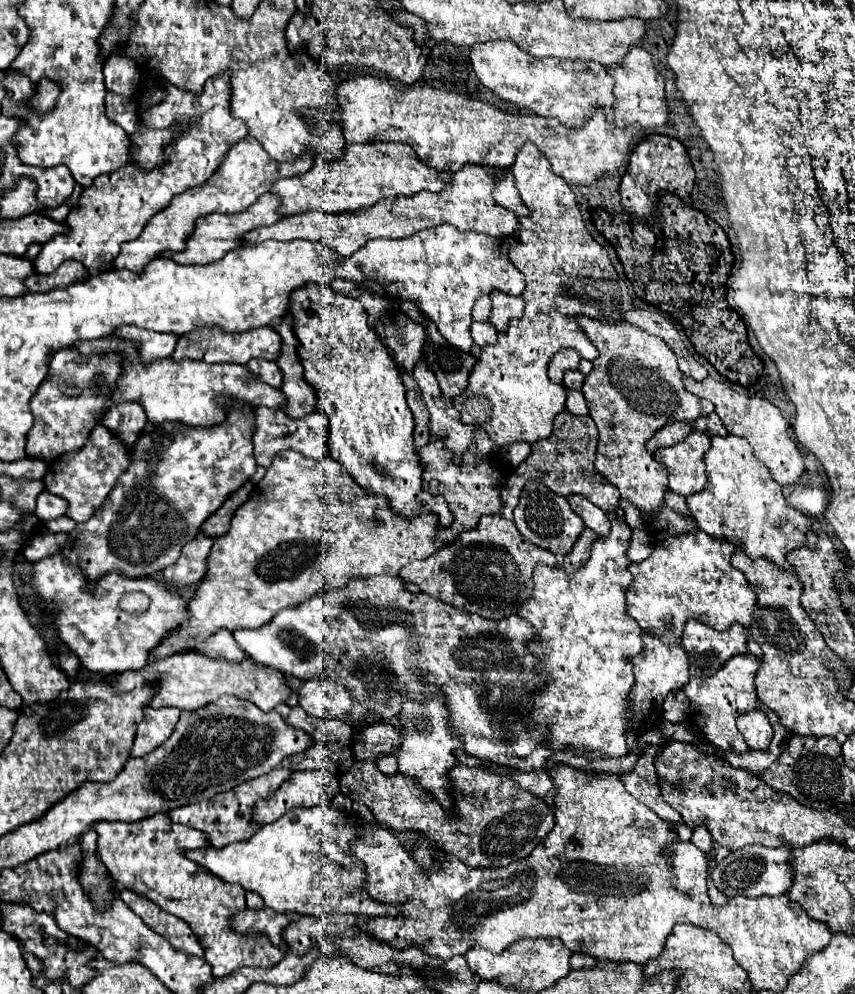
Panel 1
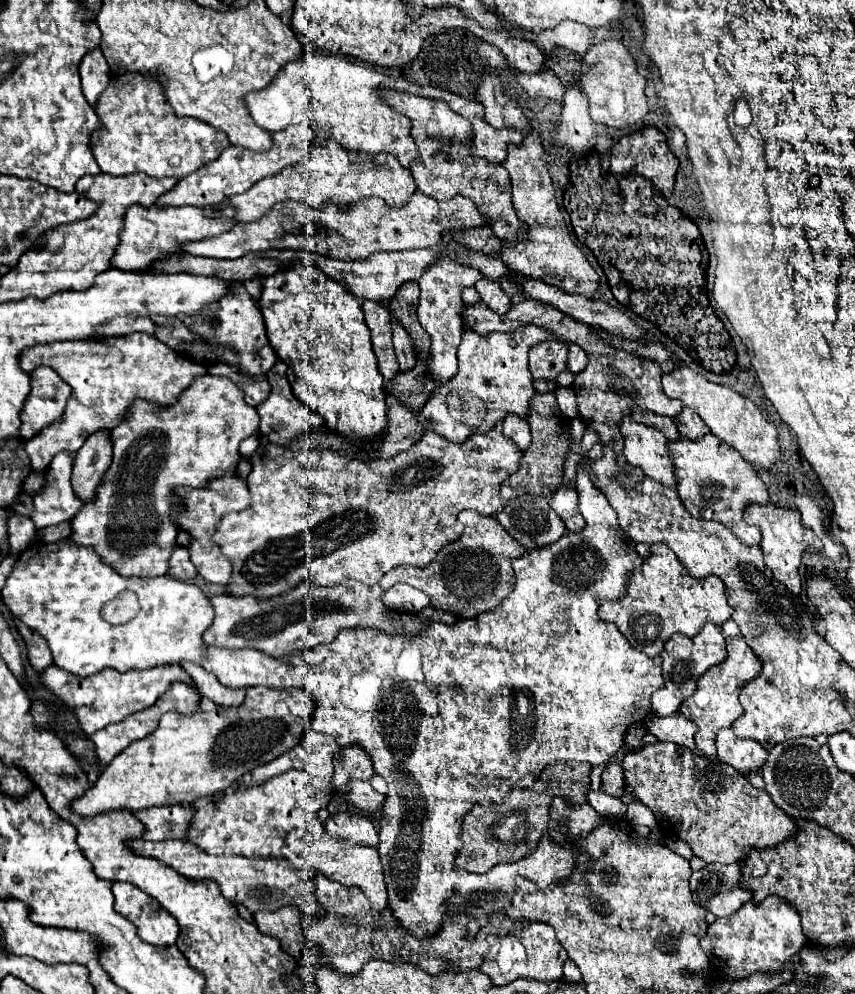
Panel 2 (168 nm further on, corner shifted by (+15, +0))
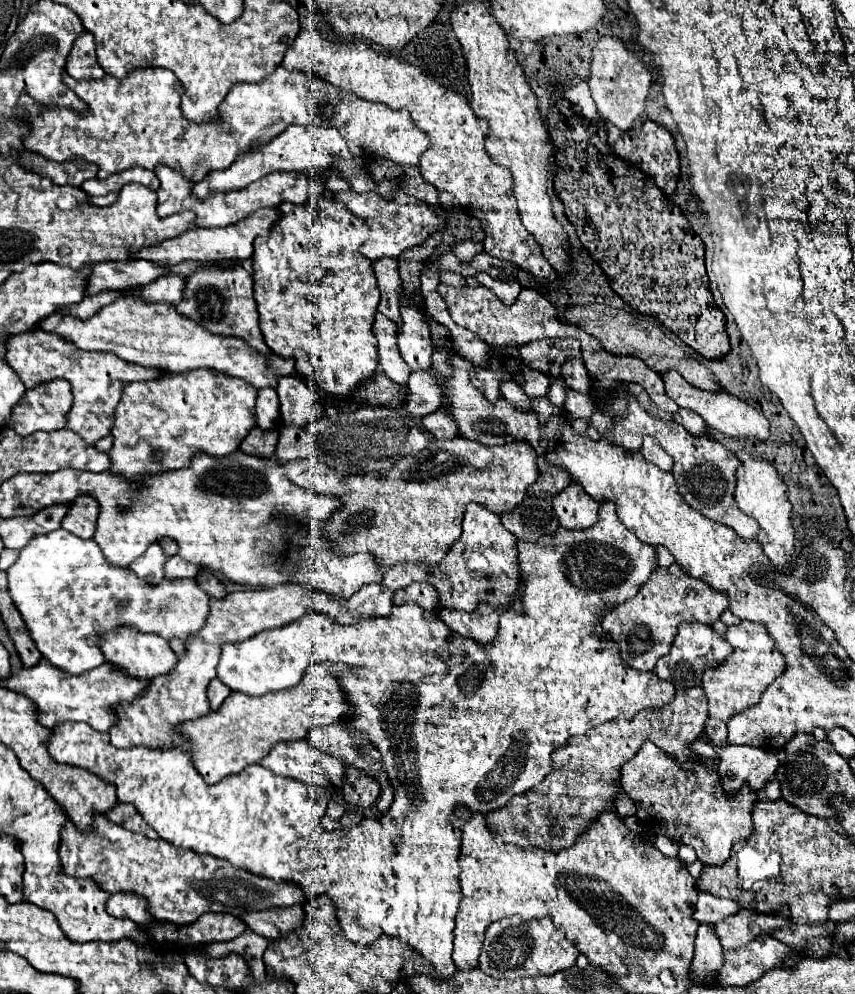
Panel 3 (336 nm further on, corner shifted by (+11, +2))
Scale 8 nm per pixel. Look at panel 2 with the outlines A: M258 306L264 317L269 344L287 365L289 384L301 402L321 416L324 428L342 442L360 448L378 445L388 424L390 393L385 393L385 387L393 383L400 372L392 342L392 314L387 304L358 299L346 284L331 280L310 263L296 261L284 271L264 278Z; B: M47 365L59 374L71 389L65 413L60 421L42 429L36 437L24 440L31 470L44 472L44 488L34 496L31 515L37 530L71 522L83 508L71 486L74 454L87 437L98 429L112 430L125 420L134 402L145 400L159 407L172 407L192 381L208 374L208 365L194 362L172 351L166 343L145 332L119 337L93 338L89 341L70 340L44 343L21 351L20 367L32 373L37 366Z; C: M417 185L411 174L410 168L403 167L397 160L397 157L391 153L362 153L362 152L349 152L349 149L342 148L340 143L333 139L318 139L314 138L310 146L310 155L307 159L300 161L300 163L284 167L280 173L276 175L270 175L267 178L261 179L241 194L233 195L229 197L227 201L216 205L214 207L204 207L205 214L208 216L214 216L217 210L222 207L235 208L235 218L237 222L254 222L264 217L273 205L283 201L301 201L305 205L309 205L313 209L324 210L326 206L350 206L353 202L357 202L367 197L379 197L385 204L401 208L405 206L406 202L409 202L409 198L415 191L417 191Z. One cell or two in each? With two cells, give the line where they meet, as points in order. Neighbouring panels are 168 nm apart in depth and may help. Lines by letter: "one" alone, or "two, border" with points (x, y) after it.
A: two, border (361, 300), (360, 309), (369, 332), (378, 371), (388, 383)
B: two, border (74, 453), (68, 450), (59, 451), (49, 461), (44, 471)
C: one

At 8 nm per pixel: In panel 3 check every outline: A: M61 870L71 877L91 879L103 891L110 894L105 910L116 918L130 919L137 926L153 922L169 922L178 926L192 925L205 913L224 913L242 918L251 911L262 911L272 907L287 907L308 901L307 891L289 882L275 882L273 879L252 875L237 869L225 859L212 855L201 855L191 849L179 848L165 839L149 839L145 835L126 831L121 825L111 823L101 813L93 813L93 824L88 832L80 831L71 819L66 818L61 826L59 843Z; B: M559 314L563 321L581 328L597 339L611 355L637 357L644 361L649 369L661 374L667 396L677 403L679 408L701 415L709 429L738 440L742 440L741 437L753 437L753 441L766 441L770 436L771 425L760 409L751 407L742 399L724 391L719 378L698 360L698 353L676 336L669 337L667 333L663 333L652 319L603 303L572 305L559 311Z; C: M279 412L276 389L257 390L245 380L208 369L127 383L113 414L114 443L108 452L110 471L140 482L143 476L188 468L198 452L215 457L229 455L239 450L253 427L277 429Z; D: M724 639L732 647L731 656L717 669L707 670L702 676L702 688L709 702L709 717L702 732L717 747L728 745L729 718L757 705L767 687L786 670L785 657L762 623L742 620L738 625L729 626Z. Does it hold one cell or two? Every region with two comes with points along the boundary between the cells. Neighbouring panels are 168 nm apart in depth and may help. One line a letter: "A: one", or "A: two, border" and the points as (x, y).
A: two, border (110, 895), (119, 892), (134, 892), (140, 895), (147, 902), (148, 913), (155, 920)
B: two, border (660, 373), (673, 368), (687, 381), (701, 389), (707, 391), (722, 390)
C: two, border (258, 390), (254, 407), (256, 425)
D: one

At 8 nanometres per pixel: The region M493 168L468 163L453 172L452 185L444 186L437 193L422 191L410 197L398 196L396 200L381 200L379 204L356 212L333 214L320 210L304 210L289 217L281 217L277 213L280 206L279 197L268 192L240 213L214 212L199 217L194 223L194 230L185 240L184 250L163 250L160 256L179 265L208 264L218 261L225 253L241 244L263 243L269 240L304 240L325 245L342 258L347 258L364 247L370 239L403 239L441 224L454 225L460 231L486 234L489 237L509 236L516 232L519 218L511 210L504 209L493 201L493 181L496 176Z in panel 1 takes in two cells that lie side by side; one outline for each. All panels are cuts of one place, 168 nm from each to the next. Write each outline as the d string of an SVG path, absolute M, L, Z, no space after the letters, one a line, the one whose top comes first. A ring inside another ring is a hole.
M468 163L453 172L452 185L444 186L437 193L422 191L410 197L398 196L396 200L381 200L379 204L346 213L326 213L320 210L304 210L301 213L281 217L271 226L261 226L248 231L241 244L263 243L263 241L290 242L304 240L317 242L333 250L342 258L351 257L366 242L374 238L403 239L424 229L441 224L450 224L463 232L476 232L489 237L509 236L516 232L519 218L509 209L493 201L494 167Z
M268 192L261 195L254 204L250 205L250 208L240 211L240 213L214 212L199 217L194 223L194 230L192 230L188 239L185 240L184 250L179 252L177 250L163 250L160 256L177 262L179 265L208 264L218 261L228 251L239 247L242 236L248 231L261 226L274 225L281 218L280 214L277 213L279 206L279 197Z

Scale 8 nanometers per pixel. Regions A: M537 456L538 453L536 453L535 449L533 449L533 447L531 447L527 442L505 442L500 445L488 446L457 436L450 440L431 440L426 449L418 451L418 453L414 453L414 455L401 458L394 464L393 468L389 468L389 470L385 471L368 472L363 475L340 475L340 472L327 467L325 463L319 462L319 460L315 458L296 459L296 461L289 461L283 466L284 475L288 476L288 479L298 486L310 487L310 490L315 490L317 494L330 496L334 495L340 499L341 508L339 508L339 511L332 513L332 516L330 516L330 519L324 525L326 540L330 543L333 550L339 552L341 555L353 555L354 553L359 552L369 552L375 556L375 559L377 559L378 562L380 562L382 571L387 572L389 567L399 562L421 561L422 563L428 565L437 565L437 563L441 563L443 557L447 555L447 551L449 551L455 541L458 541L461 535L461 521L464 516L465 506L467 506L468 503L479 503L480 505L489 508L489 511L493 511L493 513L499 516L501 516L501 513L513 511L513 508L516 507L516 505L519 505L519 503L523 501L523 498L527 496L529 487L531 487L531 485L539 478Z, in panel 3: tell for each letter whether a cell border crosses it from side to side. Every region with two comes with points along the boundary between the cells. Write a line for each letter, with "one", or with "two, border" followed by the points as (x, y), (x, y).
A: one

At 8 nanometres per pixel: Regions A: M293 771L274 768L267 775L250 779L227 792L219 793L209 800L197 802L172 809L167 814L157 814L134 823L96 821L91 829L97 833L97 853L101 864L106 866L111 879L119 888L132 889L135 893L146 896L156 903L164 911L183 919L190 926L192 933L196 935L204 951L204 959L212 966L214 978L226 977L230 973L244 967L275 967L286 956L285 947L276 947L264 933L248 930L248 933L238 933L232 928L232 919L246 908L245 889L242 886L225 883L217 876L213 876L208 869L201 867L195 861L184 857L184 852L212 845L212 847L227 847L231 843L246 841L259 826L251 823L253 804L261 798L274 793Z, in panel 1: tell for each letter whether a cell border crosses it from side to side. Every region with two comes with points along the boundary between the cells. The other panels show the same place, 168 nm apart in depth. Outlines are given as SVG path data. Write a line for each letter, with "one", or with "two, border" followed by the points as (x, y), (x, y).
A: two, border (167, 814), (174, 822), (199, 830), (206, 837), (208, 843)

